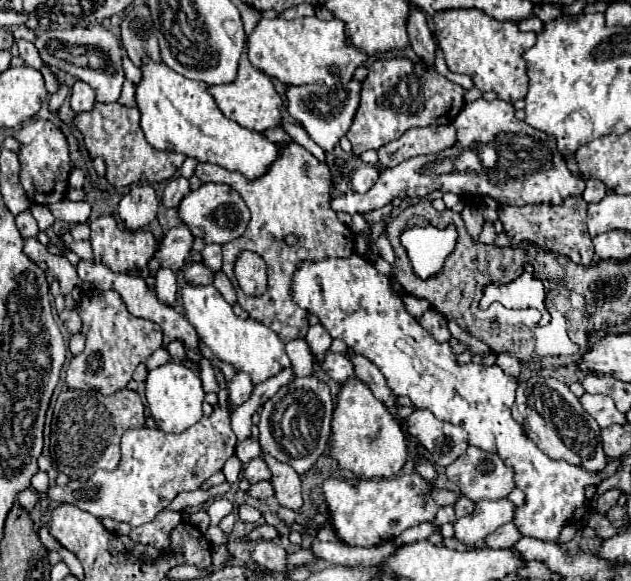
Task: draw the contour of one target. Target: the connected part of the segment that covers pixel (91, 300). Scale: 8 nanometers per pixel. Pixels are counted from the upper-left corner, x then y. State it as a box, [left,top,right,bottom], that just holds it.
[65,290,163,396]

